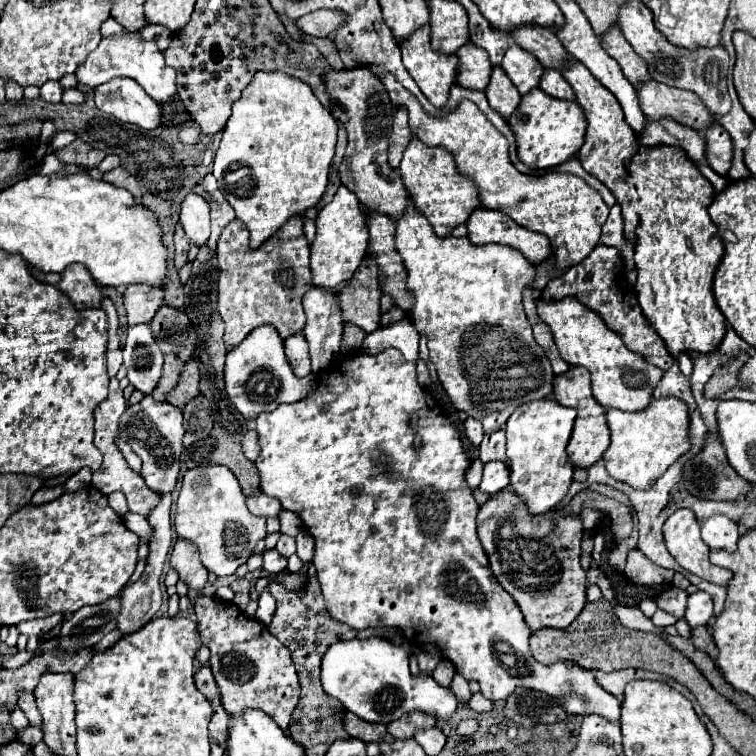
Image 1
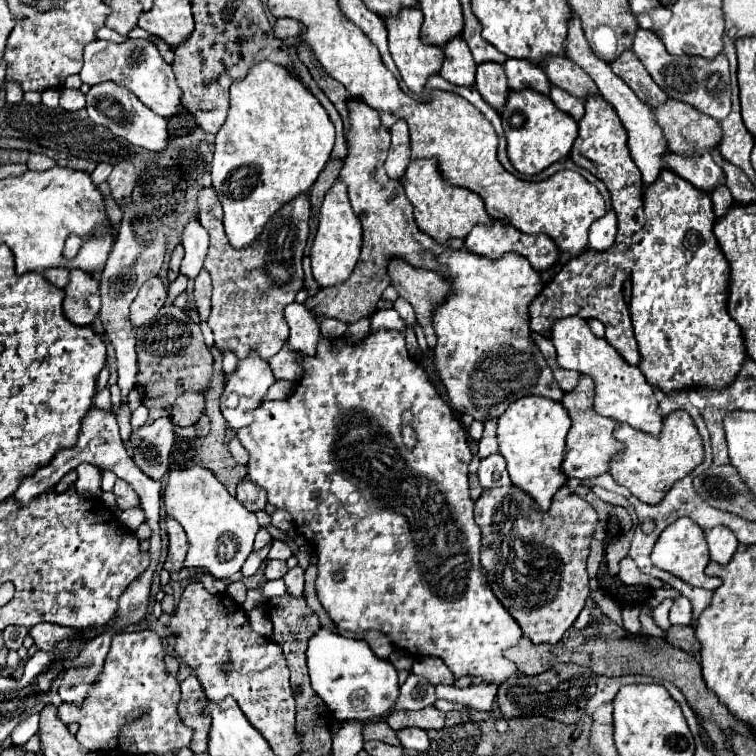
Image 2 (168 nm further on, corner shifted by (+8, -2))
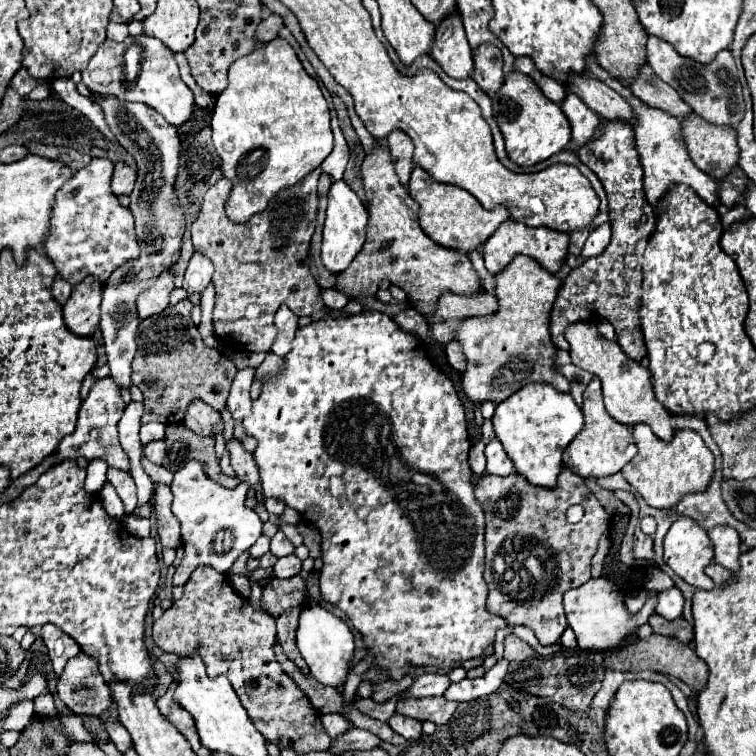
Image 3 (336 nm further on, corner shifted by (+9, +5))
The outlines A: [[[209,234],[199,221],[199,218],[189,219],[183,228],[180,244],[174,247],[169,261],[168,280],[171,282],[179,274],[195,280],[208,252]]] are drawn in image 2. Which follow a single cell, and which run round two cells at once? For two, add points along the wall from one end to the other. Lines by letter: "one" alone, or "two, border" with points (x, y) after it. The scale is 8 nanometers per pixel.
A: two, border (181, 243), (183, 255), (179, 266), (180, 273)

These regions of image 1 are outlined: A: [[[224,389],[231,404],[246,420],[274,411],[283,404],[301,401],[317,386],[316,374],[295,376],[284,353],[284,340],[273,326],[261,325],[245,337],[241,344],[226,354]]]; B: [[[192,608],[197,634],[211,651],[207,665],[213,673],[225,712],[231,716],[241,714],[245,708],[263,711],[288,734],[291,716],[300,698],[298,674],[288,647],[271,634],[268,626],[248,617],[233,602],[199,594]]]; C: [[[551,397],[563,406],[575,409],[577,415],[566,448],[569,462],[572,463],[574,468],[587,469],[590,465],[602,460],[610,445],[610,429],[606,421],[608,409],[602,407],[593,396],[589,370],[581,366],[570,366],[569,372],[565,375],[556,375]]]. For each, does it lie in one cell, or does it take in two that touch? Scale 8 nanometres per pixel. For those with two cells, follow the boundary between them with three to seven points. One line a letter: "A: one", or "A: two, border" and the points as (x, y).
A: one
B: one
C: one

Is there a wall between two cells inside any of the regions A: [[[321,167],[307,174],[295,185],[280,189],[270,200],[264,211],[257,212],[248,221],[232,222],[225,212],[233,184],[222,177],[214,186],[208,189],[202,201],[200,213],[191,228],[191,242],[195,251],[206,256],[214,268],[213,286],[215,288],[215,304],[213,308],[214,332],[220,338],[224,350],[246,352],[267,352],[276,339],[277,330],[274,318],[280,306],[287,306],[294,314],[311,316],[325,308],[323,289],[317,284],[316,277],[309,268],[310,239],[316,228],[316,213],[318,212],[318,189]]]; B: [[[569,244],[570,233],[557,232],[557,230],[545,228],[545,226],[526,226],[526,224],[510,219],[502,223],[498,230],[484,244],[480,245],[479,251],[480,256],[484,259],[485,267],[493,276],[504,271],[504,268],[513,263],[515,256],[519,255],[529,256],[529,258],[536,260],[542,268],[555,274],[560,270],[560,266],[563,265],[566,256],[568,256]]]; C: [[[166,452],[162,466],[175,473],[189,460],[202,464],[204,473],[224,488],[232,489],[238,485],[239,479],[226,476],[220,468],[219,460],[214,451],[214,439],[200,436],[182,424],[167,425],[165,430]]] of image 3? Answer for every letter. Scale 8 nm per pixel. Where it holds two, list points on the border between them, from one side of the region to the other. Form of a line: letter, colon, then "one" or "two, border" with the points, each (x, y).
A: one
B: one
C: one

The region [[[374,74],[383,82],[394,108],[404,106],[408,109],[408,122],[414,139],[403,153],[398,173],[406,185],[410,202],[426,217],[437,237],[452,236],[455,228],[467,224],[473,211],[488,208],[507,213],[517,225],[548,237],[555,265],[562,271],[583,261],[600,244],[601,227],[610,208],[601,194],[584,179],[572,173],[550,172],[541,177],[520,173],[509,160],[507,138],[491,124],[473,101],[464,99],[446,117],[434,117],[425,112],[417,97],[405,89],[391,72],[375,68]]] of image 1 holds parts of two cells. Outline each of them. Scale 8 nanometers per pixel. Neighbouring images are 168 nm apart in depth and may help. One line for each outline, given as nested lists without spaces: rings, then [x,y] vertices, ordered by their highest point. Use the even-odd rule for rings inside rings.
[[[375,68],[374,74],[383,82],[394,108],[404,106],[408,109],[408,122],[414,137],[426,146],[441,147],[453,154],[458,173],[470,177],[477,185],[482,208],[507,213],[517,225],[548,237],[552,257],[560,270],[577,265],[600,244],[601,227],[610,208],[584,179],[572,173],[550,172],[541,177],[520,173],[509,160],[507,138],[473,101],[464,99],[446,117],[434,117],[425,112],[417,97],[391,72]]]
[[[414,137],[403,153],[398,170],[410,202],[426,217],[437,237],[452,236],[454,229],[466,225],[473,211],[482,208],[480,192],[474,181],[458,173],[453,154],[441,147],[426,146]]]

